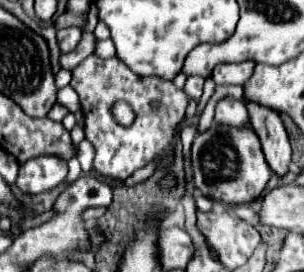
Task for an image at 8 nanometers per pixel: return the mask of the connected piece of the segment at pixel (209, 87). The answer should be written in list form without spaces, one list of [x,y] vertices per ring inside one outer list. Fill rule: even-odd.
[[[211,77],[206,78],[203,86],[203,94],[196,108],[196,116],[200,117],[202,115],[207,102],[213,95],[214,91],[215,91],[215,82],[212,80]]]

